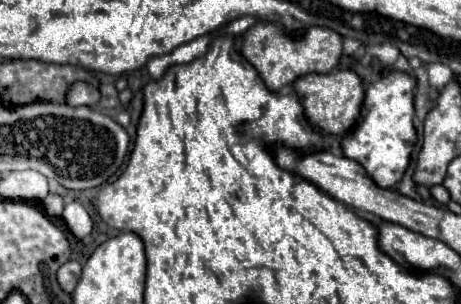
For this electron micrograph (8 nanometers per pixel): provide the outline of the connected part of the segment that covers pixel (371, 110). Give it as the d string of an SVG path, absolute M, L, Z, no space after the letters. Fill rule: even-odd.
M390 71L376 83L372 83L366 91L366 99L362 105L362 115L358 125L344 137L342 149L348 159L356 159L368 173L376 185L384 185L384 189L394 187L404 177L404 171L410 165L410 153L416 143L414 129L414 87L416 79L404 71Z

